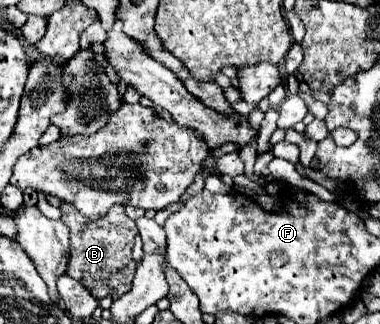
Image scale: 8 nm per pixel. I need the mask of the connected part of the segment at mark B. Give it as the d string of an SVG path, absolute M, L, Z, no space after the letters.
M61 204L63 222L69 226L71 232L71 254L67 262L67 274L79 280L95 298L111 296L117 300L131 288L131 280L135 274L135 262L131 258L133 238L137 236L135 222L125 214L125 208L113 206L105 220L85 220L73 204Z

